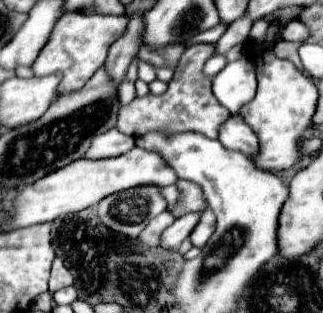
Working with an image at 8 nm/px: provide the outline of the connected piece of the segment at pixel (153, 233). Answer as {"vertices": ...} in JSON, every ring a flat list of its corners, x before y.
{"vertices":[[164,211,164,213,160,213,158,217,154,217,154,219,148,223,148,227,138,235,138,239,140,239,142,243,146,243,146,245,158,247,158,239,160,239,162,231,164,231,170,223,174,223,174,215,170,215,170,211]]}

